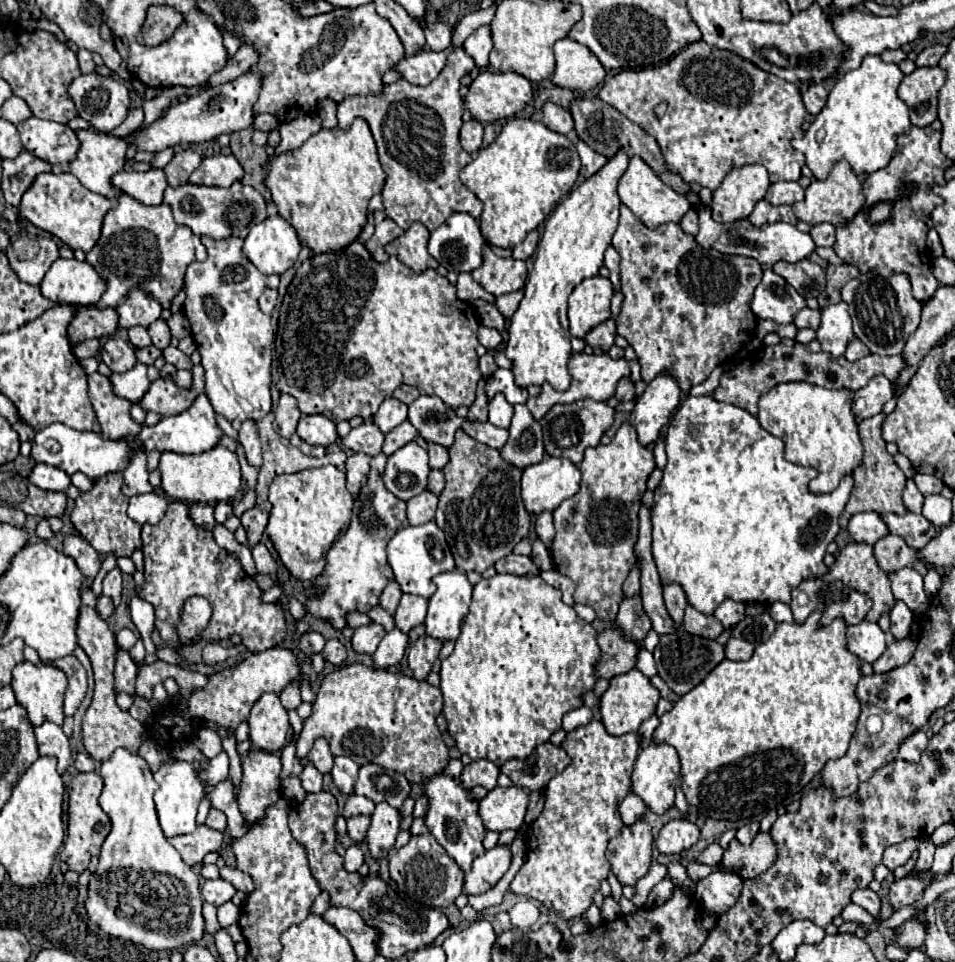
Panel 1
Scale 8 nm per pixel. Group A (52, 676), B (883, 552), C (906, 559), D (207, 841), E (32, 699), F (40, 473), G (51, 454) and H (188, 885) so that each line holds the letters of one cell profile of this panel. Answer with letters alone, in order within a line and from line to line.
A E
B C
D
F
G
H

